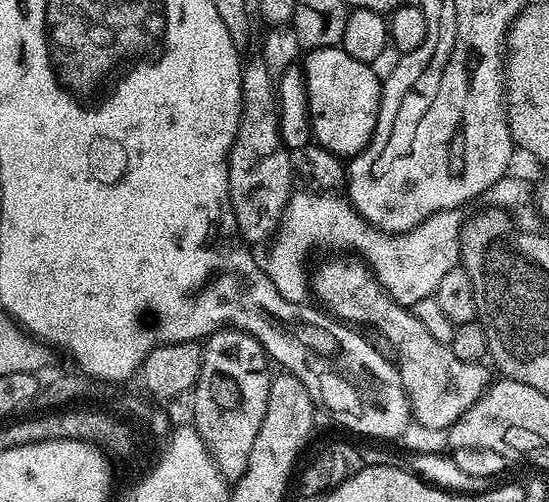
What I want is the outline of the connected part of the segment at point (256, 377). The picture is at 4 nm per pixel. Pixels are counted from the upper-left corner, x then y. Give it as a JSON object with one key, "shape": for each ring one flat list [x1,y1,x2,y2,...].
{"shape":[[225,328,203,344,200,373,190,393,192,425,223,480,236,481,247,469,252,444,267,413,272,378,268,365,266,351,246,331]]}

